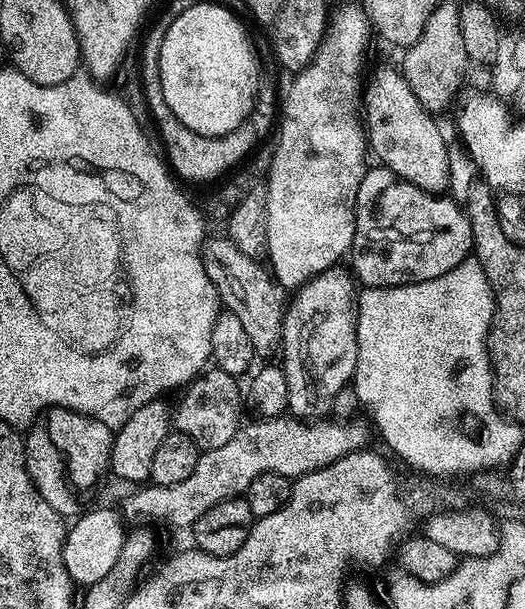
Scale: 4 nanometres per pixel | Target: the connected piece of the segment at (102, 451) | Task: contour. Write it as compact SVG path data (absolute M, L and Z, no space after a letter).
M54 406L44 411L32 423L24 438L24 463L28 474L36 486L36 491L58 512L65 520L75 519L93 505L96 498L96 489L104 478L104 473L109 473L112 465L112 440L114 431L106 424L94 420L76 410L66 410L63 406Z

